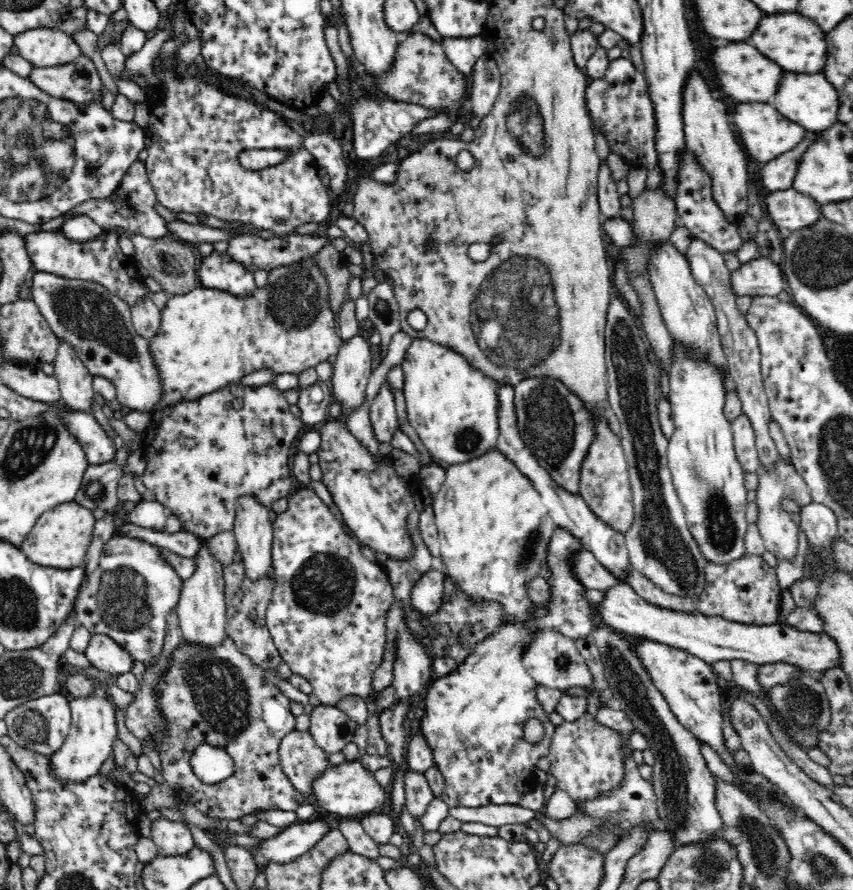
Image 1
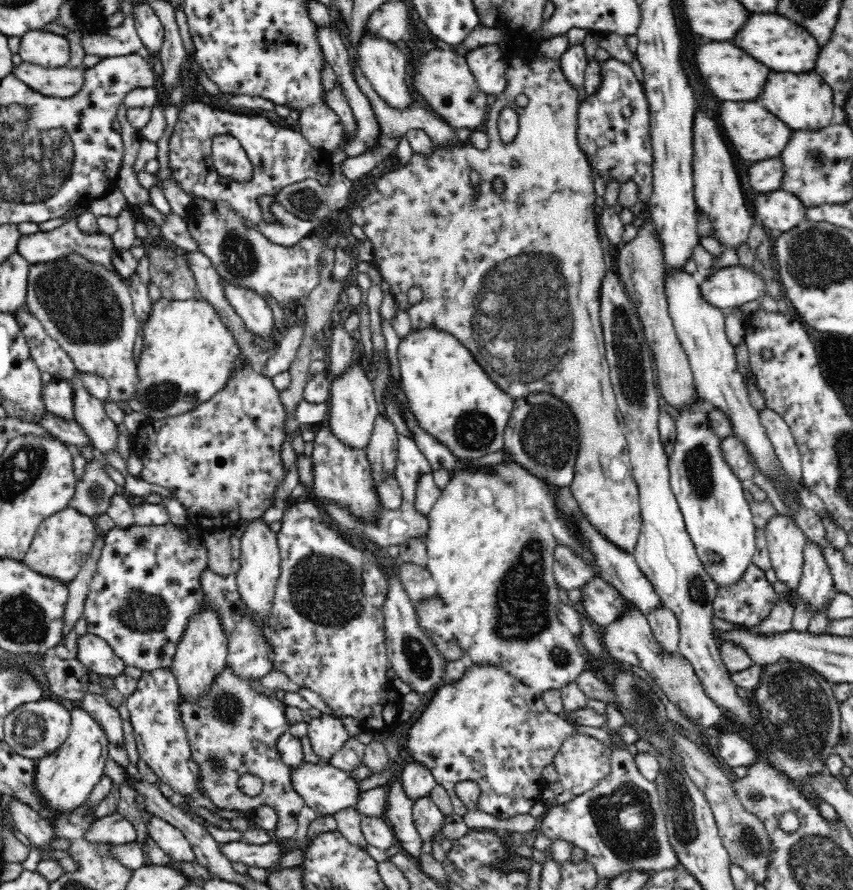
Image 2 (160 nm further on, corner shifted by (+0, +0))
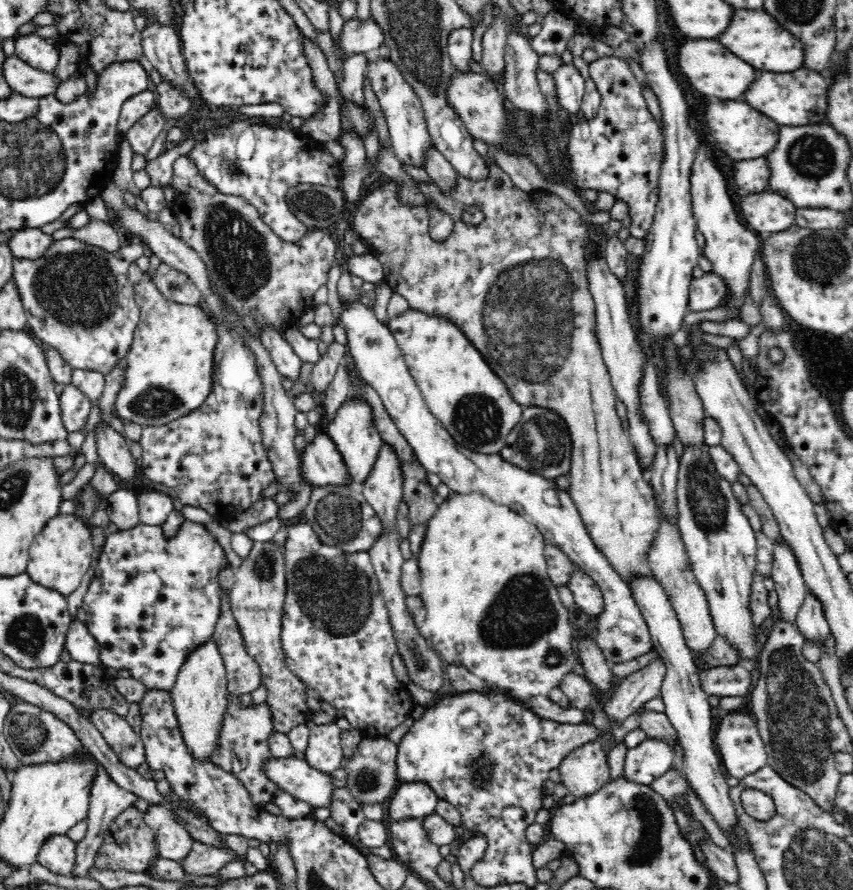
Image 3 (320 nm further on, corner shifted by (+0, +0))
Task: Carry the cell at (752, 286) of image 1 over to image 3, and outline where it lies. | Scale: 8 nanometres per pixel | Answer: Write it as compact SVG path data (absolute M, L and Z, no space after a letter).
M706 273L701 278L693 278L689 285L689 312L703 312L720 307L727 296L727 285L722 278Z

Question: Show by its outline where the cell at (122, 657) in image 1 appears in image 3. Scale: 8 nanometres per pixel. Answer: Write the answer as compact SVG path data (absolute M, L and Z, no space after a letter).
M70 616L72 622L69 631L66 632L65 648L71 654L71 658L87 662L88 664L100 664L100 647L92 633L87 629L84 622L80 621L76 616Z

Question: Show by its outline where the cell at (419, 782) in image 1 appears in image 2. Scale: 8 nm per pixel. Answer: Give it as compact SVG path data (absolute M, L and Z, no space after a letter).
M420 796L420 798L413 800L412 817L420 838L429 841L442 828L442 823L447 821L444 814L429 796Z

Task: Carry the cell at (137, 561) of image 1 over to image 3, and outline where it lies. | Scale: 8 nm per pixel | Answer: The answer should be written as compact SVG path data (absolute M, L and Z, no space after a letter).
M186 519L182 523L178 534L176 534L174 538L170 538L170 540L160 538L156 548L160 548L160 550L158 550L160 554L156 554L156 550L152 550L152 527L142 523L131 530L118 531L116 534L106 533L105 544L102 548L103 551L98 559L98 568L83 597L81 607L86 614L83 622L92 633L94 639L96 639L98 647L100 647L100 664L102 667L116 668L116 670L129 670L131 676L142 682L148 690L164 691L170 695L171 690L174 688L179 668L183 665L183 661L185 661L187 656L191 652L194 652L199 645L203 645L206 641L209 641L214 634L215 624L218 622L220 615L219 608L221 607L219 572L224 567L230 567L231 565L226 558L224 548L218 543L218 539L212 535L212 532L209 532L205 524L190 521L189 519Z

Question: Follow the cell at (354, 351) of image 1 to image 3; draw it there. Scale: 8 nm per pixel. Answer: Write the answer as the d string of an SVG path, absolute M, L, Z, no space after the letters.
M348 400L338 409L332 422L327 424L327 435L334 441L338 452L341 452L345 460L346 468L349 469L352 482L362 486L367 481L368 475L374 468L381 446L383 445L378 431L372 423L372 409L361 400Z

